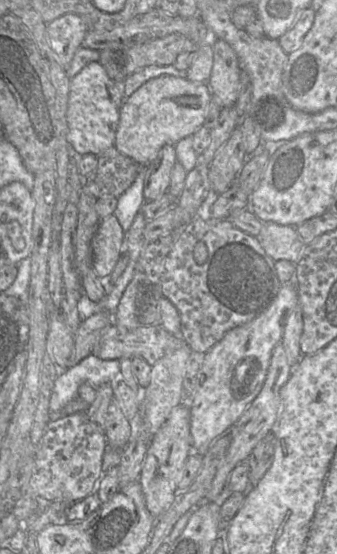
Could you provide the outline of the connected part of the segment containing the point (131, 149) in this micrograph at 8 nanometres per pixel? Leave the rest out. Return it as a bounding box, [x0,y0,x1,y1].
[114,75,211,165]

